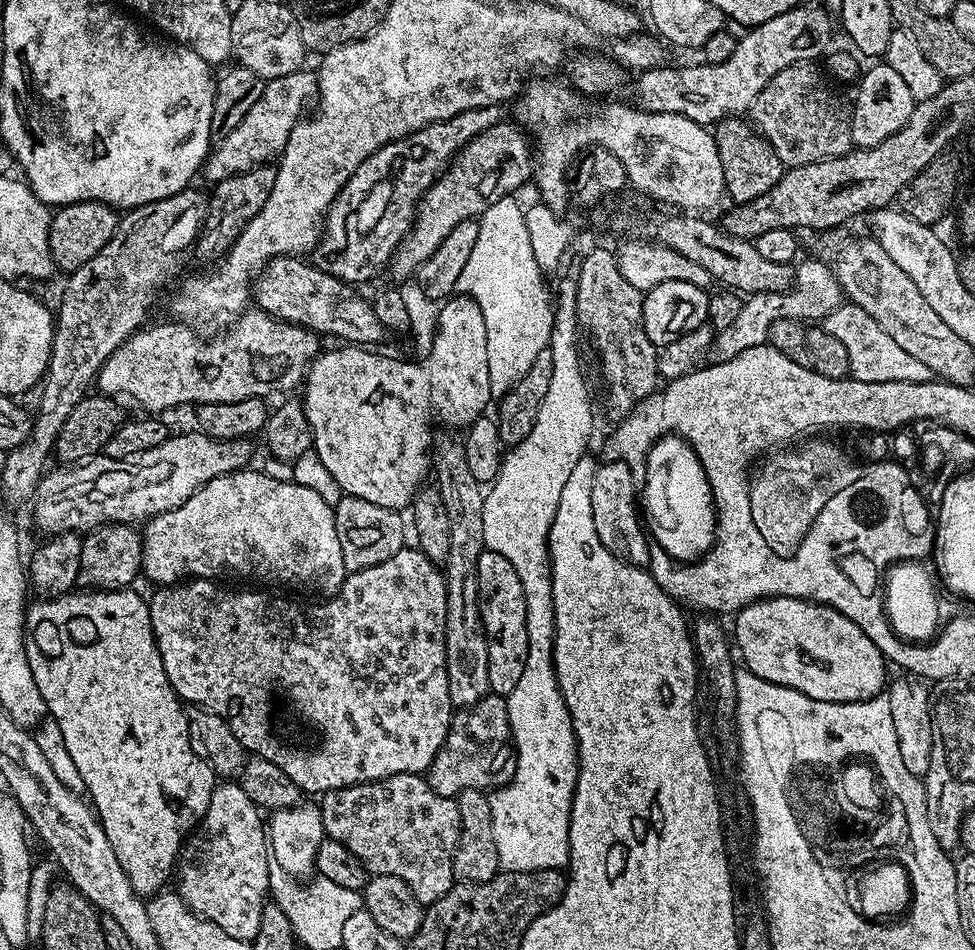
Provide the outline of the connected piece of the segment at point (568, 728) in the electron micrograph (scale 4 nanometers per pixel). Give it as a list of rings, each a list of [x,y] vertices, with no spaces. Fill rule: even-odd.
[[[518,684],[506,697],[508,701],[508,725],[512,728],[511,743],[514,745],[512,781],[505,788],[488,796],[494,846],[498,846],[500,867],[506,872],[533,872],[547,868],[563,869],[569,863],[568,831],[572,822],[572,800],[580,777],[580,753],[576,729],[572,727],[572,713],[560,708],[560,700],[552,700],[556,708],[540,708],[544,700],[536,696],[536,684]]]

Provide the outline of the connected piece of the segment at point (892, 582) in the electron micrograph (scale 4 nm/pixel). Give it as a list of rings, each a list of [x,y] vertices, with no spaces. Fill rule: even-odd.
[[[920,552],[920,556],[896,556],[896,560],[888,560],[888,565],[880,568],[880,572],[876,572],[876,584],[880,584],[880,592],[876,592],[876,600],[880,600],[880,616],[884,614],[884,628],[888,628],[888,632],[893,632],[896,640],[900,640],[900,646],[911,644],[913,646],[923,646],[937,640],[944,629],[942,622],[954,622],[954,618],[958,615],[955,607],[949,606],[942,610],[942,614],[935,614],[936,580],[940,576],[937,561],[933,554]]]

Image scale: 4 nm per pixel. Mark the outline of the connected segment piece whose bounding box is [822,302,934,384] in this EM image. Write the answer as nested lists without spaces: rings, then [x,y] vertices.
[[[851,302],[841,303],[823,317],[822,327],[829,332],[846,350],[848,359],[848,371],[851,379],[862,382],[910,382],[911,384],[927,384],[933,379],[933,372],[930,371],[917,358],[902,350],[893,338],[890,338],[887,331],[882,328],[858,305]]]

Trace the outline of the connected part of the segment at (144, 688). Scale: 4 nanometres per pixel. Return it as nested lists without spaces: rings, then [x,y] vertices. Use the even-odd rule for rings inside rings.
[[[121,590],[119,592],[95,591],[93,594],[69,594],[45,603],[44,613],[36,624],[36,629],[31,629],[30,639],[27,641],[28,661],[30,670],[34,674],[34,682],[38,682],[38,690],[44,699],[44,707],[50,713],[51,719],[58,722],[58,730],[62,730],[62,738],[66,742],[66,750],[70,750],[70,756],[74,758],[74,766],[78,766],[78,774],[84,779],[86,792],[90,797],[91,807],[94,809],[100,823],[102,823],[106,838],[129,879],[130,886],[141,898],[149,898],[168,879],[173,879],[174,869],[178,864],[178,857],[182,852],[182,845],[190,830],[195,829],[204,819],[206,810],[210,806],[212,792],[218,786],[218,777],[208,765],[207,760],[196,751],[191,738],[188,736],[188,717],[176,691],[170,686],[166,678],[166,670],[162,666],[160,651],[156,645],[156,636],[152,633],[152,623],[148,613],[148,600],[140,597],[133,590]]]

